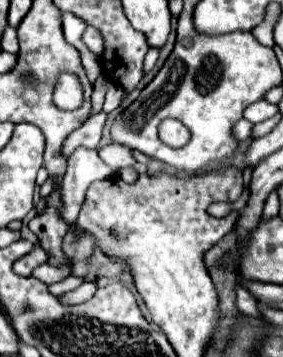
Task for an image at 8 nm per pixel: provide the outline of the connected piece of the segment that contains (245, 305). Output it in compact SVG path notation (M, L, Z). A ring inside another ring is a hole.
M236 285L236 291L238 291L238 299L236 299L236 305L240 309L240 313L248 315L248 317L254 317L254 319L262 319L262 313L258 309L258 301L252 299L244 289L240 289L240 285Z

